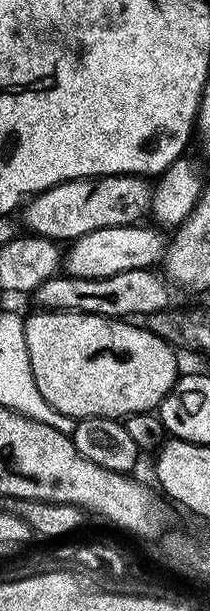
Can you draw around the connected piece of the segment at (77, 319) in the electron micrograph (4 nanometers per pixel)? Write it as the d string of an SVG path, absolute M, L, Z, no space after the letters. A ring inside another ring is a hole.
M42 310L32 311L32 316L29 315L24 319L23 325L25 326L25 346L29 350L29 366L33 370L33 382L37 382L37 390L41 390L41 398L45 398L45 402L49 402L49 406L53 406L53 410L57 410L61 414L66 416L74 416L76 418L82 418L84 416L110 416L112 418L126 418L129 416L135 416L138 412L151 412L152 410L158 409L159 403L165 398L165 394L169 394L169 390L175 385L177 377L180 375L181 369L179 364L175 361L176 349L172 345L168 344L167 341L163 340L157 334L153 334L146 326L137 325L135 322L128 322L126 319L114 320L108 316L94 316L93 314L81 314L80 312L44 312Z

